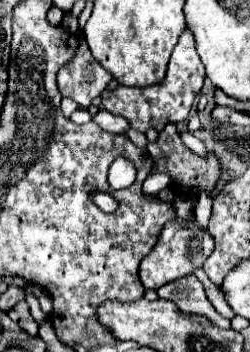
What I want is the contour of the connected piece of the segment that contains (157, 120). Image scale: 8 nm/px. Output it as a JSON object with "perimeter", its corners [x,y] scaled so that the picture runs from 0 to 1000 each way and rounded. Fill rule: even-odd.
{"perimeter":[[[740,85],[692,142],[692,159],[684,159],[684,176],[676,176],[676,193],[668,193],[668,216],[652,233],[604,244],[604,250],[492,250],[492,244],[468,244],[460,256],[420,256],[404,267],[404,284],[412,284],[412,307],[436,313],[444,324],[476,324],[492,330],[524,364],[556,369],[556,375],[580,375],[596,364],[620,364],[620,369],[644,369],[668,347],[724,347],[756,330],[756,313],[772,301],[772,284],[780,273],[796,267],[804,244],[812,244],[812,227],[820,227],[820,205],[812,205],[812,176],[780,142],[780,119],[772,119],[772,102],[756,85]]]}

